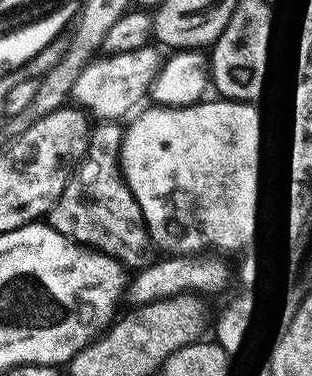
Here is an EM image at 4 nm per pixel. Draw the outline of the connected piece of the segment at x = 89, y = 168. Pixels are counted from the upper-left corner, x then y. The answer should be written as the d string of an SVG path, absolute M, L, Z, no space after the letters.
M86 161L64 184L62 195L46 215L47 224L71 241L87 245L89 249L95 249L107 257L113 257L129 270L143 269L150 261L148 230L144 228L144 216L130 187L124 181L119 164L100 166L96 161Z

